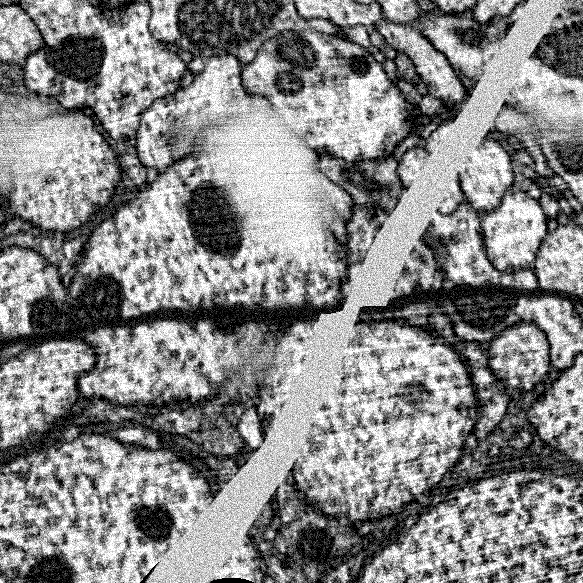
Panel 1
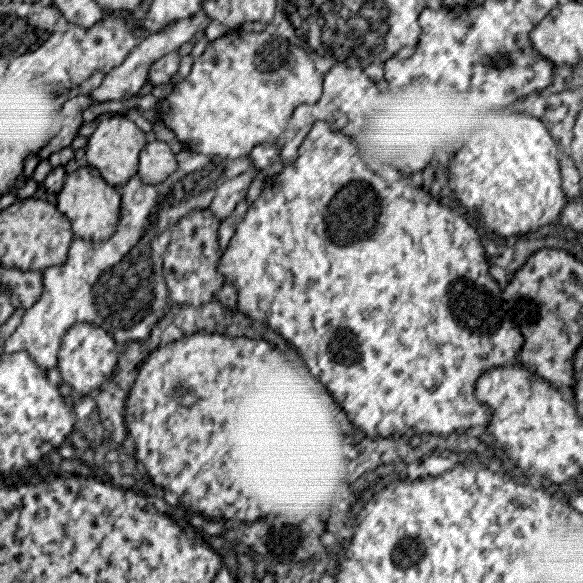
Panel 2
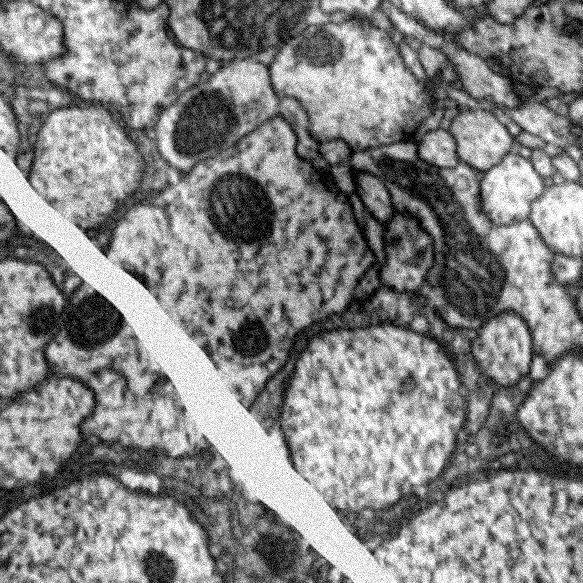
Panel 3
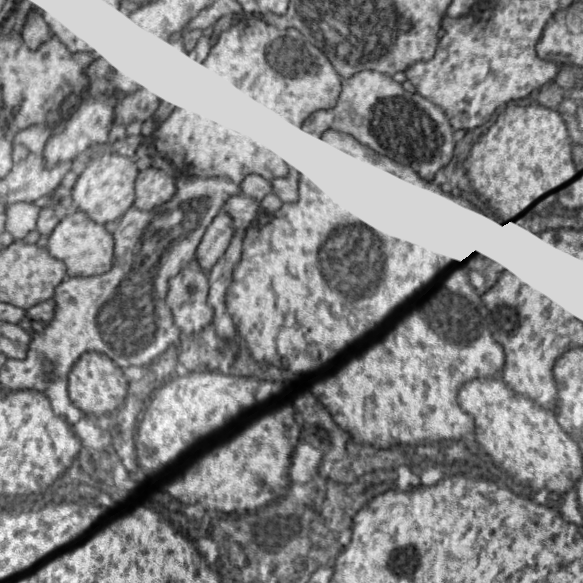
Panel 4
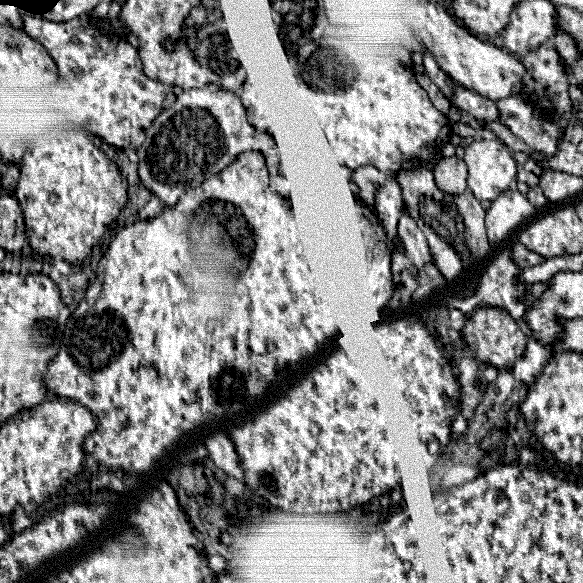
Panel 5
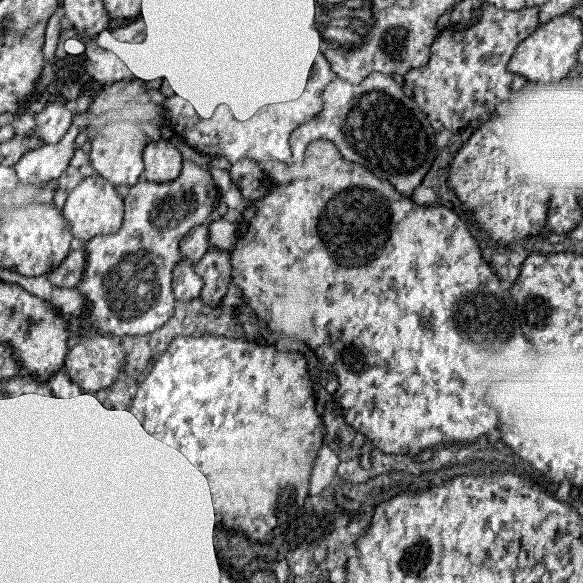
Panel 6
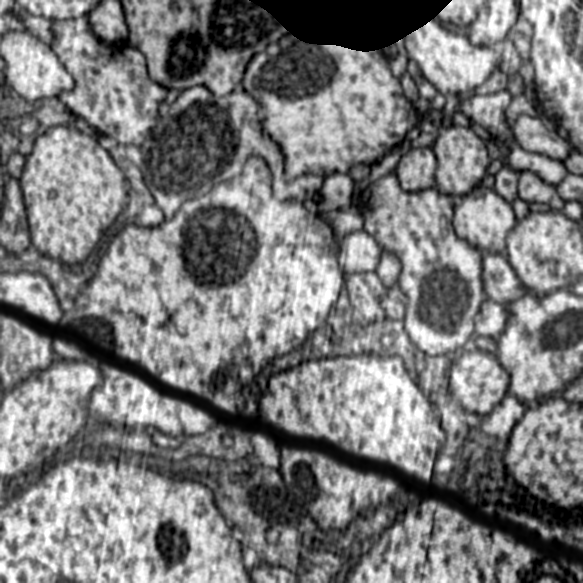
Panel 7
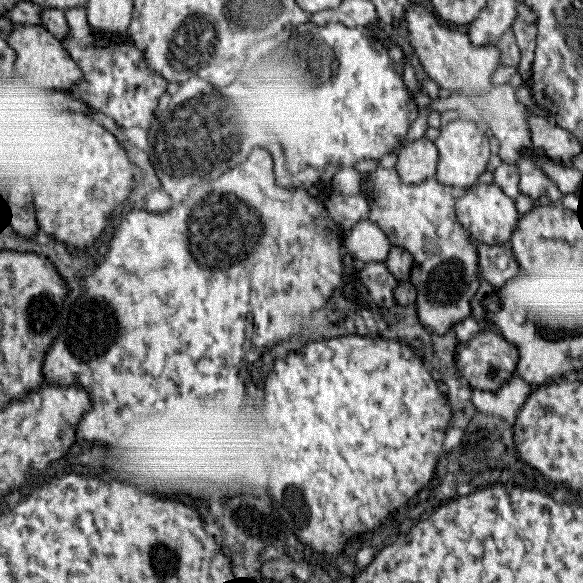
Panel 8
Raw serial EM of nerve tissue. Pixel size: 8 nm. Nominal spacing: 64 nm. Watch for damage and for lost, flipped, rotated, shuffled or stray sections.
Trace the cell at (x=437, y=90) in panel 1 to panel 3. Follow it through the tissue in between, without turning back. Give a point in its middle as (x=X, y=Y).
(x=481, y=82)

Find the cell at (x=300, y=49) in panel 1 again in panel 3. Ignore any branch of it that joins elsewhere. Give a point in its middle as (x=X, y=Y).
(x=352, y=79)

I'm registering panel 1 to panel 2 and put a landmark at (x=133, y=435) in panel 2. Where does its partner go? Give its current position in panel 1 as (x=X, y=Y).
(x=465, y=432)

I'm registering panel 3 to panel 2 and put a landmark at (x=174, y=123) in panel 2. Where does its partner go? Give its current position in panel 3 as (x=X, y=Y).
(x=420, y=112)

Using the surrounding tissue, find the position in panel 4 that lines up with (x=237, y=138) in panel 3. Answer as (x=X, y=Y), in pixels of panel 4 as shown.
(x=375, y=143)

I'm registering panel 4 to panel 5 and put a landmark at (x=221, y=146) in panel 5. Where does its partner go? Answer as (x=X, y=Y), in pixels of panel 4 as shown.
(x=368, y=130)

